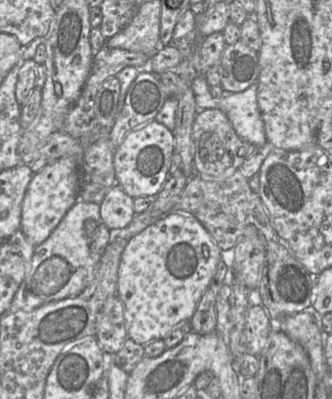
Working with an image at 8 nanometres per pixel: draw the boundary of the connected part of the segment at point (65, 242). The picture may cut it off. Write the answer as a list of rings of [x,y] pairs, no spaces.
[[[77,200],[49,237],[35,247],[27,270],[8,311],[31,311],[51,301],[75,297],[93,280],[101,256],[90,252],[84,223],[87,219],[101,222],[100,205]]]

